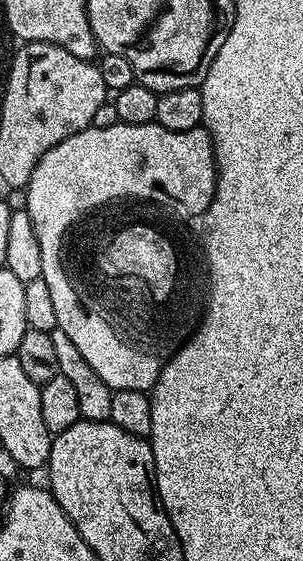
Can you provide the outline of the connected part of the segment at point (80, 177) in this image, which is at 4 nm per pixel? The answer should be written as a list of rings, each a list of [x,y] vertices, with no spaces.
[[[120,122],[104,128],[86,128],[65,138],[65,142],[57,142],[57,146],[44,154],[33,170],[26,187],[27,213],[29,218],[33,218],[37,240],[41,242],[41,260],[47,260],[47,270],[41,279],[45,286],[49,286],[59,328],[69,334],[85,362],[97,370],[101,382],[113,390],[150,393],[159,381],[155,360],[147,360],[147,356],[132,354],[131,348],[123,348],[99,316],[91,316],[91,312],[83,312],[83,308],[79,308],[75,292],[71,292],[71,284],[67,284],[63,272],[59,272],[59,264],[55,264],[55,260],[59,260],[59,236],[63,236],[63,228],[67,228],[67,224],[87,208],[87,204],[99,204],[99,200],[119,196],[119,192],[159,196],[159,200],[174,202],[183,208],[183,212],[197,213],[210,200],[216,172],[213,142],[206,128],[200,126],[174,132],[154,122]]]

